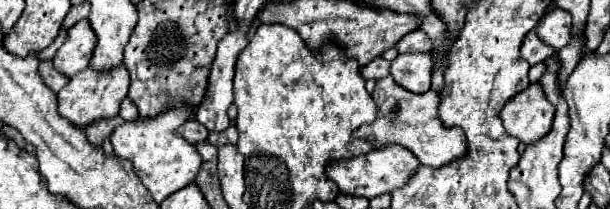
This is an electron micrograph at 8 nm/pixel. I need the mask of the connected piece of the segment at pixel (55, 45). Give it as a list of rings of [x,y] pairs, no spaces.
[[[62,28],[62,30],[60,30],[60,34],[58,34],[58,38],[56,38],[48,48],[38,53],[39,60],[52,60],[60,46],[64,44],[66,36],[68,36],[68,30],[66,30],[66,28]]]

